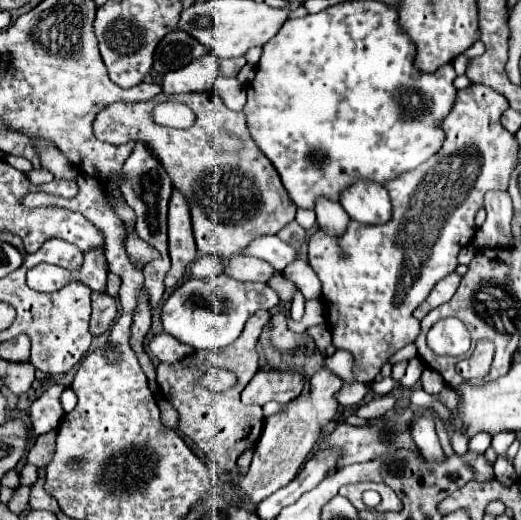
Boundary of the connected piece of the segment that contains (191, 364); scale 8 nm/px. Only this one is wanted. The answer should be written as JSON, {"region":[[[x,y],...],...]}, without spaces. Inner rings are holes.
{"region":[[[257,310],[255,316],[251,316],[247,320],[241,336],[233,342],[233,346],[227,346],[221,350],[197,350],[195,354],[189,354],[181,362],[173,362],[173,364],[161,362],[157,366],[159,388],[161,388],[163,396],[179,412],[179,426],[177,426],[179,432],[189,436],[197,444],[197,448],[201,448],[207,454],[207,458],[221,472],[231,472],[235,468],[237,458],[247,448],[255,446],[255,442],[259,440],[261,428],[263,428],[261,406],[245,406],[245,404],[241,404],[239,396],[241,396],[243,388],[249,384],[249,380],[255,376],[255,372],[259,370],[257,338],[259,338],[263,326],[269,322],[269,318],[271,318],[271,314],[267,310]],[[211,366],[223,366],[223,368],[211,368]],[[217,392],[221,392],[221,394],[217,394]]]}

